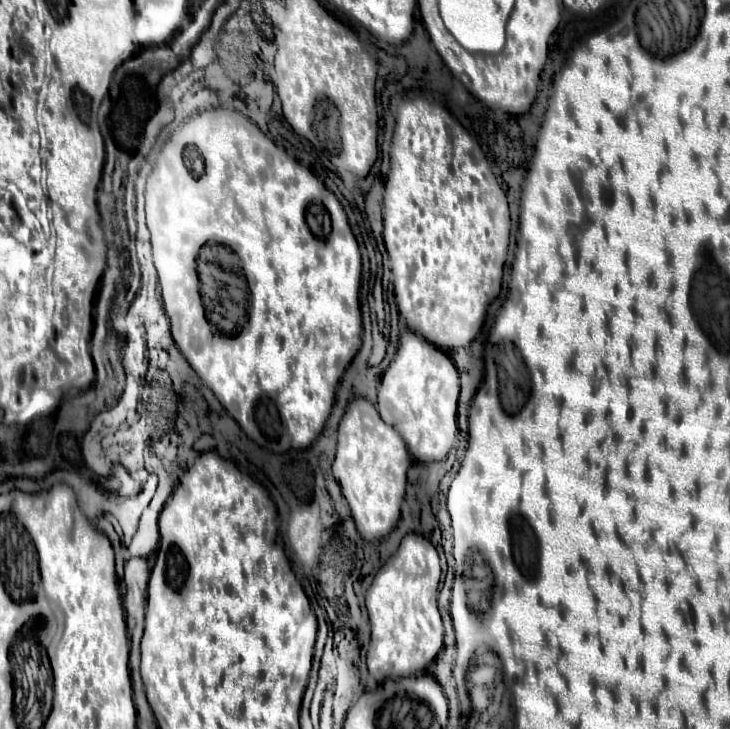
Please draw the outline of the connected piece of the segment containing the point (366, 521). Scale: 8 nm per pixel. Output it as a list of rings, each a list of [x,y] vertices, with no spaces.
[[[353,396],[337,428],[337,454],[333,462],[333,474],[341,484],[343,496],[349,502],[351,514],[363,540],[379,540],[387,536],[397,524],[409,464],[411,454],[403,438],[381,420],[375,404],[371,404],[363,396]]]

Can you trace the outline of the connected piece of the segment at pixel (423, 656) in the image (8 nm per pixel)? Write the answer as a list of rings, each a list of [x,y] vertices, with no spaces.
[[[415,532],[401,540],[397,552],[375,574],[365,594],[365,604],[371,624],[367,668],[377,682],[423,672],[443,648],[443,622],[437,610],[439,578],[441,566],[435,546]]]

